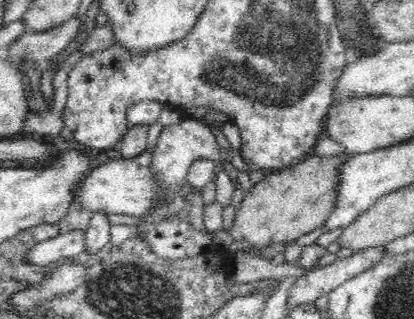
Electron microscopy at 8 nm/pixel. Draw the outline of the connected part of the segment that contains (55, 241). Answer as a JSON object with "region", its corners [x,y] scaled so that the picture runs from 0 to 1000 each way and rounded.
{"region":[[[174,721],[164,730],[145,730],[89,762],[68,781],[60,818],[87,834],[130,831],[130,821],[171,818],[203,784],[208,721]]]}

